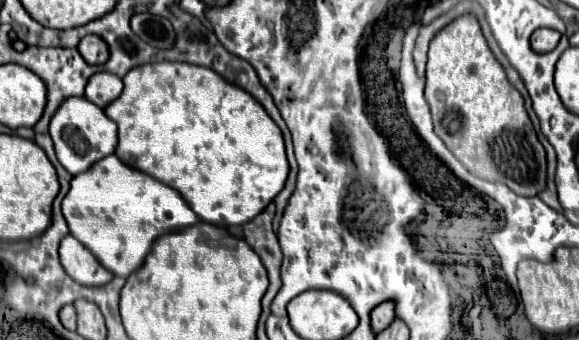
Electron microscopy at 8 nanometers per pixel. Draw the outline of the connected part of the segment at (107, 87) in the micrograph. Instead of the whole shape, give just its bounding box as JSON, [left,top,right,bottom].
[85,72,123,108]

